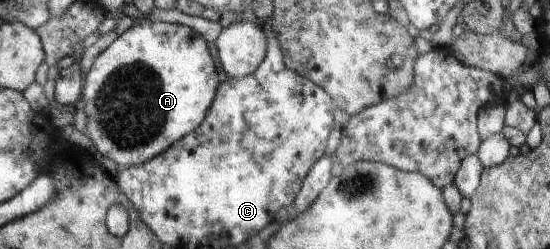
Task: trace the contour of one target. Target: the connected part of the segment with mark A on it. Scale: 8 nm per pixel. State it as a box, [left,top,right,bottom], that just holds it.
[82,19,218,169]

